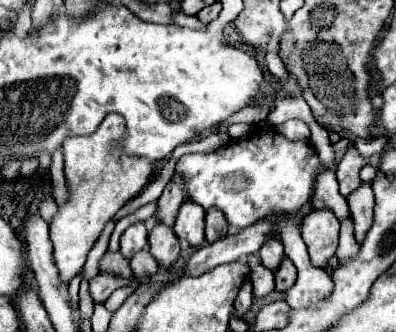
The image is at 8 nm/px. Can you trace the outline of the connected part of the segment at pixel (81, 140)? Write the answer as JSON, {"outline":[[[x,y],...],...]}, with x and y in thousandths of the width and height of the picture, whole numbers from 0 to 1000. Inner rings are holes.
{"outline":[[[273,343],[242,398],[217,410],[172,410],[162,446],[162,524],[172,542],[177,602],[146,627],[131,675],[126,717],[136,729],[136,789],[152,813],[152,837],[177,849],[212,801],[227,747],[242,735],[268,669],[333,596],[343,596],[389,536],[394,494],[308,464],[298,428],[318,410],[318,373],[303,343]]]}

